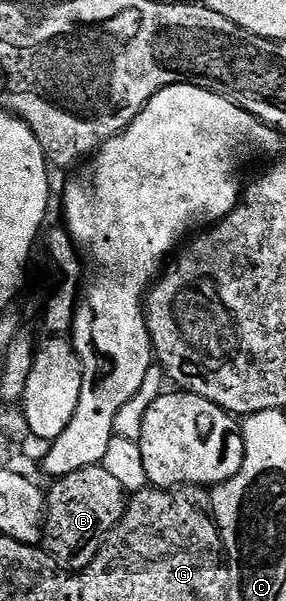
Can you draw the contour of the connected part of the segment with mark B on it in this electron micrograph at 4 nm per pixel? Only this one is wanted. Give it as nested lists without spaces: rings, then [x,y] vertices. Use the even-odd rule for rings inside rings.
[[[103,464],[82,467],[82,471],[74,471],[65,477],[57,477],[51,482],[52,490],[46,493],[46,512],[44,514],[44,527],[42,530],[42,545],[52,554],[54,560],[60,562],[69,571],[83,571],[98,555],[102,543],[108,533],[120,522],[126,504],[126,490],[110,471],[106,471]]]

